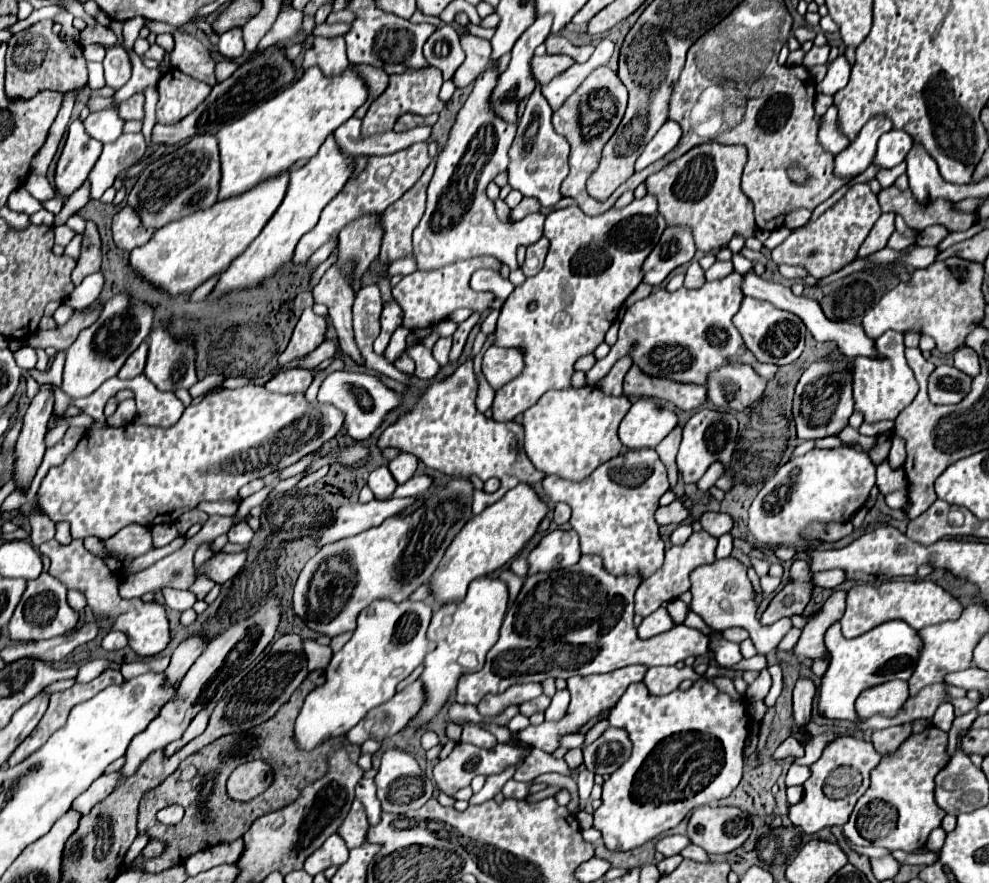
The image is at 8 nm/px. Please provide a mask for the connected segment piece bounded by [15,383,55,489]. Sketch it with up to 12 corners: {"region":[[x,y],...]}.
{"region":[[43,383],[23,417],[15,481],[27,487],[45,455],[53,385]]}

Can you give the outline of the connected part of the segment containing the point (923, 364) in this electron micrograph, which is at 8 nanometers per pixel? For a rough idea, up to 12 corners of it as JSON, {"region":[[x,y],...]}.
{"region":[[906,348],[905,357],[927,393],[929,375],[935,369],[917,348]]}

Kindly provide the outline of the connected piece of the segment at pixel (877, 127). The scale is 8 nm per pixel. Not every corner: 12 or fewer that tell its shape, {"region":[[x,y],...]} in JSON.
{"region":[[867,121],[853,143],[835,157],[835,175],[863,173],[879,137],[893,123]]}

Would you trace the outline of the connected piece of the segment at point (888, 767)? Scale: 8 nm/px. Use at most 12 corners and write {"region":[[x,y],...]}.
{"region":[[913,733],[871,771],[843,827],[853,845],[913,853],[945,811],[933,779],[947,733]]}

